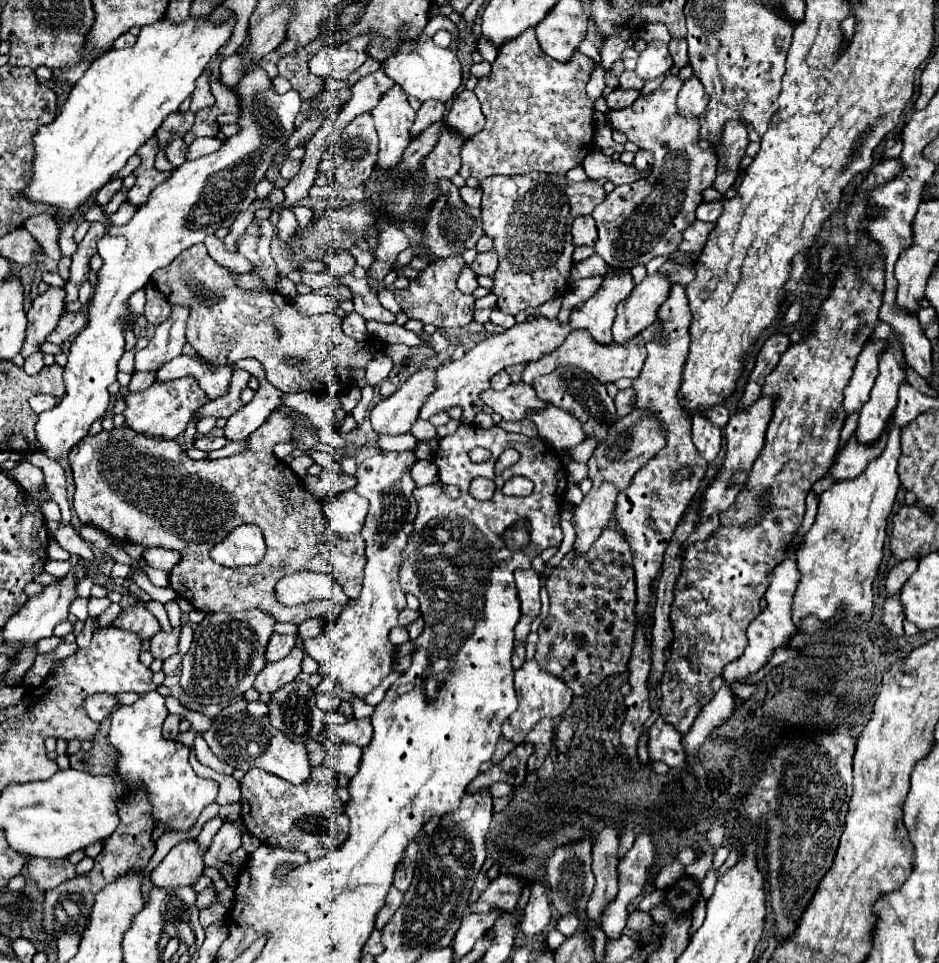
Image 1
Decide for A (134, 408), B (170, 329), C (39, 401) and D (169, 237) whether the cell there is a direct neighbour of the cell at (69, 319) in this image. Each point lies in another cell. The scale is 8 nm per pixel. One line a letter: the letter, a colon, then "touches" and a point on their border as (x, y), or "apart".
A: apart
B: apart
C: apart
D: touches (84, 326)

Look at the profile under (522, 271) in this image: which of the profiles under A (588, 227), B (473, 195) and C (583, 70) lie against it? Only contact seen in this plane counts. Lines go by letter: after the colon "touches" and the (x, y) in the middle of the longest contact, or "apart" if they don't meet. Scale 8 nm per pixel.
A: touches (571, 227)
B: touches (481, 196)
C: touches (524, 173)

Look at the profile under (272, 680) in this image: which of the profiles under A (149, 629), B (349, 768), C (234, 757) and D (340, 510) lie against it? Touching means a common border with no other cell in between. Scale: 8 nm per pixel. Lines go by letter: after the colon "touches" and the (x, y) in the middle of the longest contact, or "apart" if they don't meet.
A: apart
B: apart
C: apart
D: apart

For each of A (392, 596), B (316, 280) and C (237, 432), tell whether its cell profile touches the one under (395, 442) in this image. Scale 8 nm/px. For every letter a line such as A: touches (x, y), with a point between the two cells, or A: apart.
A: touches (397, 450)
B: apart
C: apart

